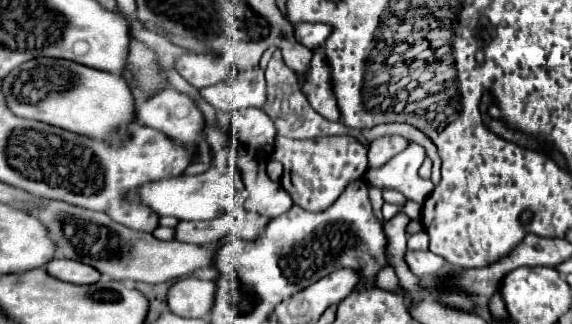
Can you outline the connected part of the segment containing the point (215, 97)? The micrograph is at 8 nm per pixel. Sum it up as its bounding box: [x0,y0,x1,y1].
[199,69,267,113]

